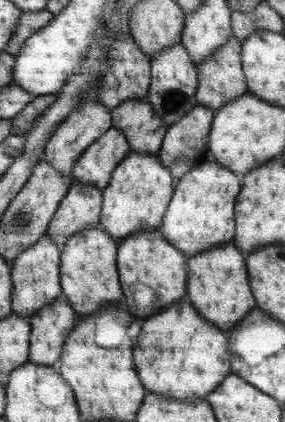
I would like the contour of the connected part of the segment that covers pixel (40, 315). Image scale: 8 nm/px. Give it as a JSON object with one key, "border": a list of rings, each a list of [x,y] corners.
{"border":[[[61,296],[38,309],[28,320],[31,332],[27,360],[50,367],[60,358],[62,345],[77,320],[74,309]]]}

